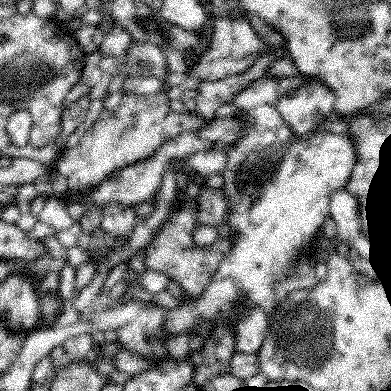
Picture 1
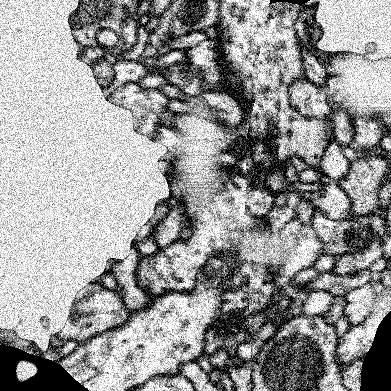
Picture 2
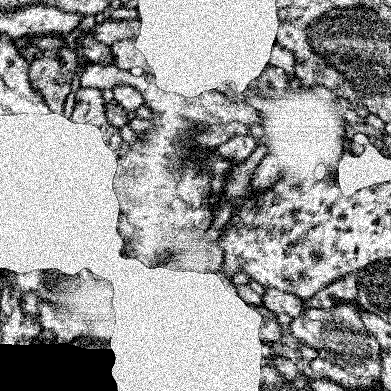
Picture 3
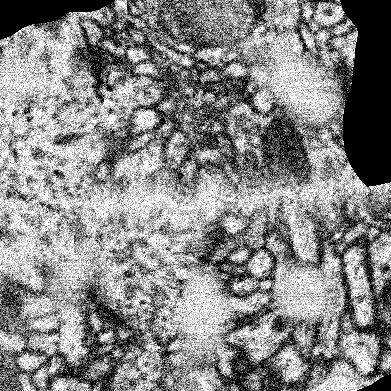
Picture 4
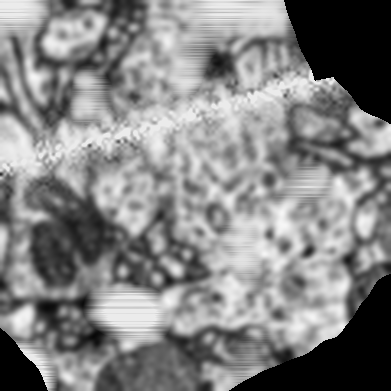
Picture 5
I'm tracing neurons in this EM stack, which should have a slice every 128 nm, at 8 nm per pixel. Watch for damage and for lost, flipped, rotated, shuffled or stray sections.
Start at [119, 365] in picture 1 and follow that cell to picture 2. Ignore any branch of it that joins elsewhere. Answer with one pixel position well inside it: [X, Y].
[333, 200]

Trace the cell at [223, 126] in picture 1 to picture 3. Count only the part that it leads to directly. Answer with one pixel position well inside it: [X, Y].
[98, 54]

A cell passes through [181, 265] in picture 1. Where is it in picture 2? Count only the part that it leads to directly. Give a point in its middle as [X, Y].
[227, 203]

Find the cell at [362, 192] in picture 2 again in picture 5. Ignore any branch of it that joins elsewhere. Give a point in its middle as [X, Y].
[310, 125]

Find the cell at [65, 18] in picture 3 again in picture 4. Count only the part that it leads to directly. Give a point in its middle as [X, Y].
[363, 349]

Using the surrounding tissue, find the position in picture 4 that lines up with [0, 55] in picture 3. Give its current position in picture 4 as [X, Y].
[321, 363]

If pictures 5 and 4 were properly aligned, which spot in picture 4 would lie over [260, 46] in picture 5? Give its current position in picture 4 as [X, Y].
[67, 339]

